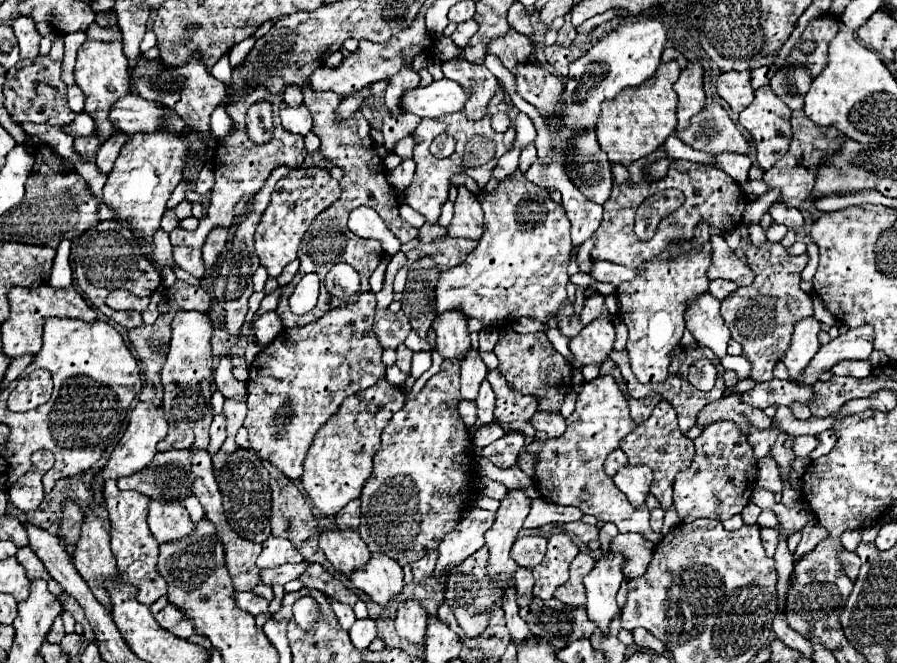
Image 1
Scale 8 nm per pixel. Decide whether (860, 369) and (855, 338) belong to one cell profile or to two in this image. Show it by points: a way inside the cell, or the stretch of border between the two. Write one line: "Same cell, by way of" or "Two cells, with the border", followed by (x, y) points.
Two cells, with the border (830, 371), (830, 369), (832, 369), (832, 367), (836, 363), (839, 363), (840, 361), (847, 361), (848, 359), (868, 360)

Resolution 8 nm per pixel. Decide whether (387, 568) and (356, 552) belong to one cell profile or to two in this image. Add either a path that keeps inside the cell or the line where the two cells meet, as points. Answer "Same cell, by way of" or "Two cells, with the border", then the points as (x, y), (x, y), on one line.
Two cells, with the border (349, 577), (352, 571), (362, 568), (364, 567), (364, 565), (366, 565), (366, 563), (368, 563), (371, 557), (371, 553)

